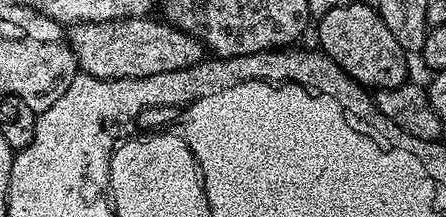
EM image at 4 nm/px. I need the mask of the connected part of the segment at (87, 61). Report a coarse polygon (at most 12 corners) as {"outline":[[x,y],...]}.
{"outline":[[161,19],[69,29],[79,69],[148,78],[204,59],[202,43]]}

